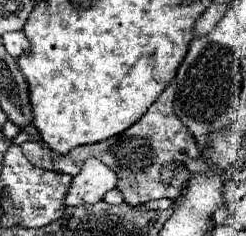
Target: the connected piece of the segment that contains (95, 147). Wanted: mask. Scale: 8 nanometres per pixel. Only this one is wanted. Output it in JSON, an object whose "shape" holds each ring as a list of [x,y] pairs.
{"shape":[[[169,83],[167,89],[161,93],[161,97],[149,107],[149,111],[135,125],[131,125],[123,133],[109,137],[101,143],[79,145],[71,149],[67,155],[57,155],[53,149],[41,143],[25,143],[21,145],[21,149],[33,165],[47,169],[47,171],[55,171],[55,173],[65,173],[71,177],[79,173],[87,157],[91,155],[97,157],[99,161],[103,161],[107,167],[111,167],[117,173],[119,191],[123,193],[125,203],[133,207],[161,199],[161,197],[177,199],[181,195],[181,189],[187,185],[191,177],[185,163],[191,157],[199,157],[201,153],[191,133],[185,129],[185,125],[175,115],[173,99],[175,99],[175,83]]]}

